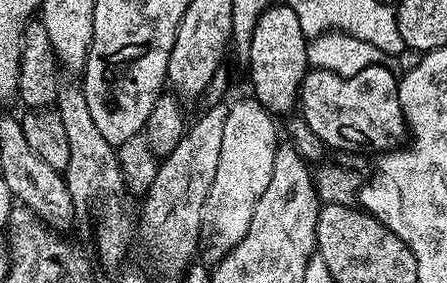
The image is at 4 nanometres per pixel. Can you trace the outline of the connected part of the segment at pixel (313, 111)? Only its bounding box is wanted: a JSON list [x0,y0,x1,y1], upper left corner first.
[300,64,407,154]

